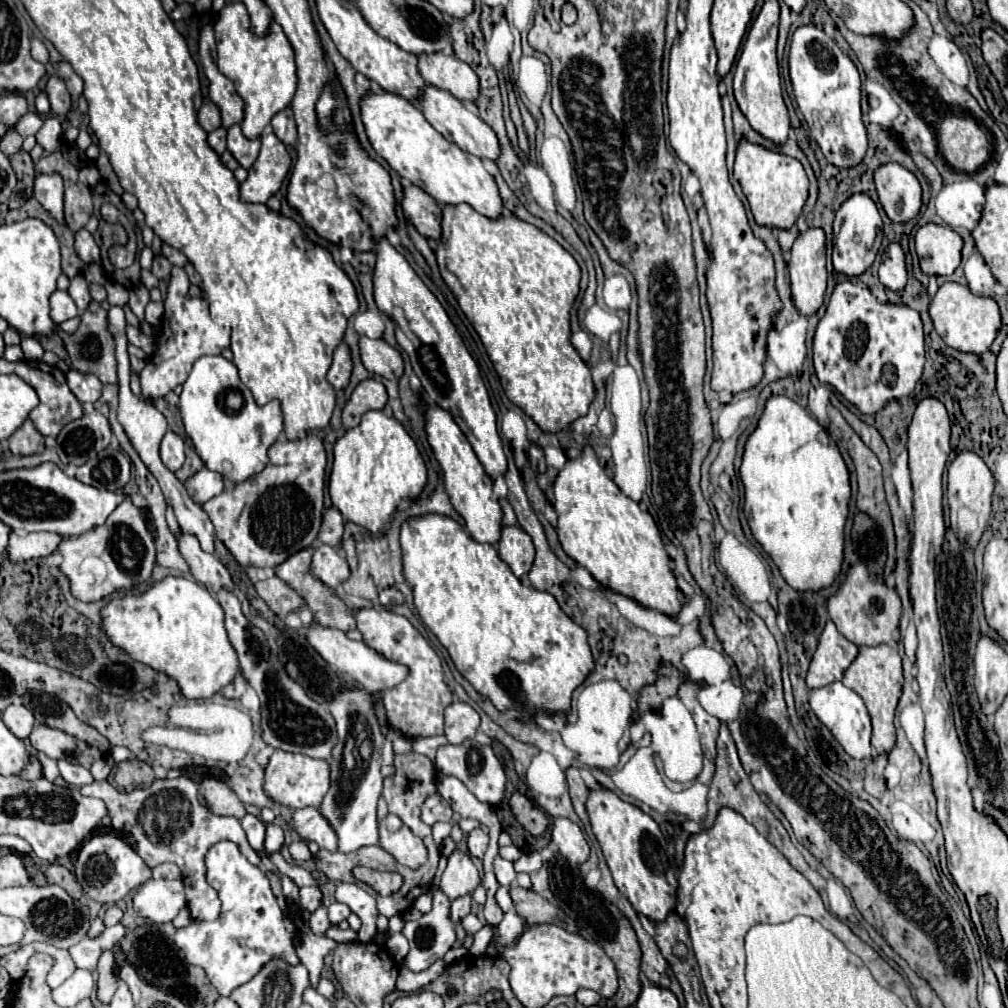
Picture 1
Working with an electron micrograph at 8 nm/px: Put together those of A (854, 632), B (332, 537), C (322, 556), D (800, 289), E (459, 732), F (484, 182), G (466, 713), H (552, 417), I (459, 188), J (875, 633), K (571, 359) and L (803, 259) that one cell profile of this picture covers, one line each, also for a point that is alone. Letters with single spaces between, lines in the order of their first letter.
A J
B
C
D L
E G
F I
H K

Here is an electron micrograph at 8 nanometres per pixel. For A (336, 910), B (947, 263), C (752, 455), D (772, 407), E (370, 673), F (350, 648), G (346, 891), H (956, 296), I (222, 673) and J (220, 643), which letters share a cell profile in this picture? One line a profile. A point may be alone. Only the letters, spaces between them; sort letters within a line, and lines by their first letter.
A
B
C D
E F
G
H
I J

